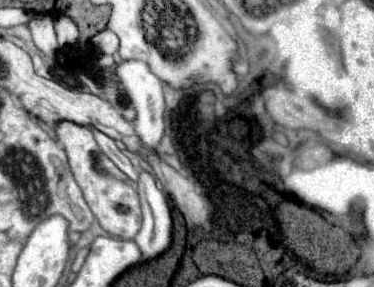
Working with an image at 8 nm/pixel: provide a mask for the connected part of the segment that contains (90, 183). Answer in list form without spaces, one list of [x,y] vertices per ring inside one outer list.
[[[63,121],[63,123],[55,125],[55,133],[67,151],[73,177],[75,177],[77,185],[81,187],[83,197],[85,197],[89,209],[93,211],[93,215],[97,217],[99,225],[105,231],[109,231],[109,235],[113,235],[113,237],[133,239],[141,227],[141,207],[139,207],[137,189],[133,185],[129,185],[127,181],[115,179],[113,175],[97,169],[97,159],[99,159],[101,151],[97,147],[97,143],[93,139],[93,131],[89,127],[81,127],[81,125]]]

